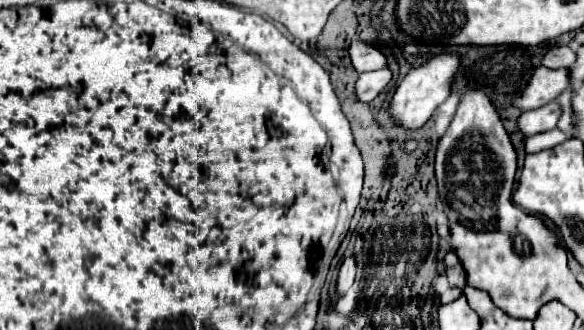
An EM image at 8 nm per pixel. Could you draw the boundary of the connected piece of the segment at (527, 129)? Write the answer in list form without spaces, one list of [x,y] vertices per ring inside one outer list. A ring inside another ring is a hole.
[[[549,103],[541,109],[525,111],[517,119],[517,133],[521,133],[523,137],[531,137],[537,133],[551,131],[551,129],[555,129],[559,115],[561,115],[561,109],[557,103]]]

